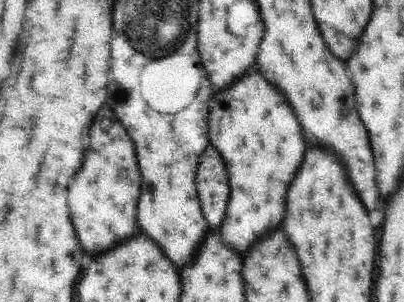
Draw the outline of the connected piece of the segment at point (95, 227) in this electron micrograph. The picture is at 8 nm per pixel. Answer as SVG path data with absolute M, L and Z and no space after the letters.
M101 108L91 128L91 146L79 174L69 184L69 210L83 248L89 254L111 250L117 242L137 230L137 202L141 196L141 172L137 166L135 144L111 108Z

